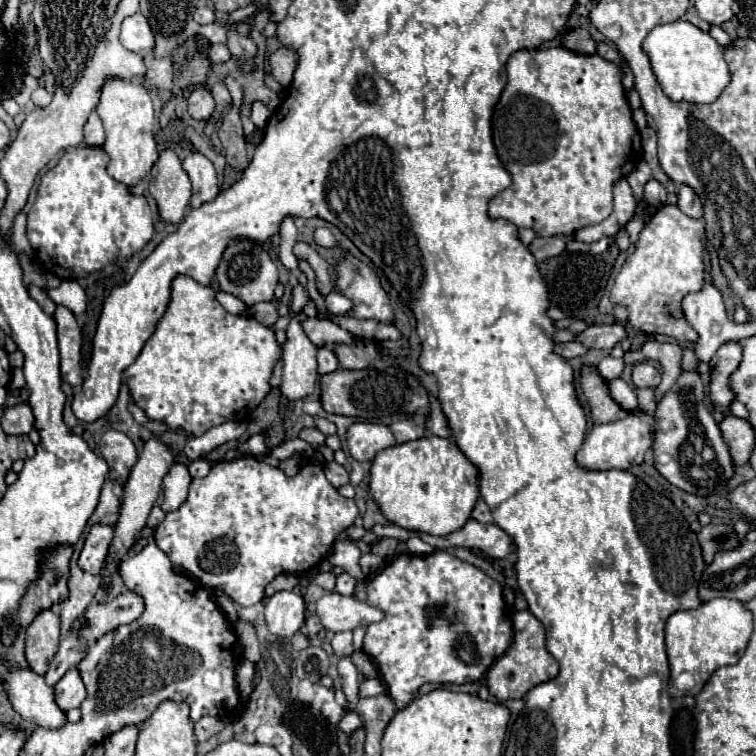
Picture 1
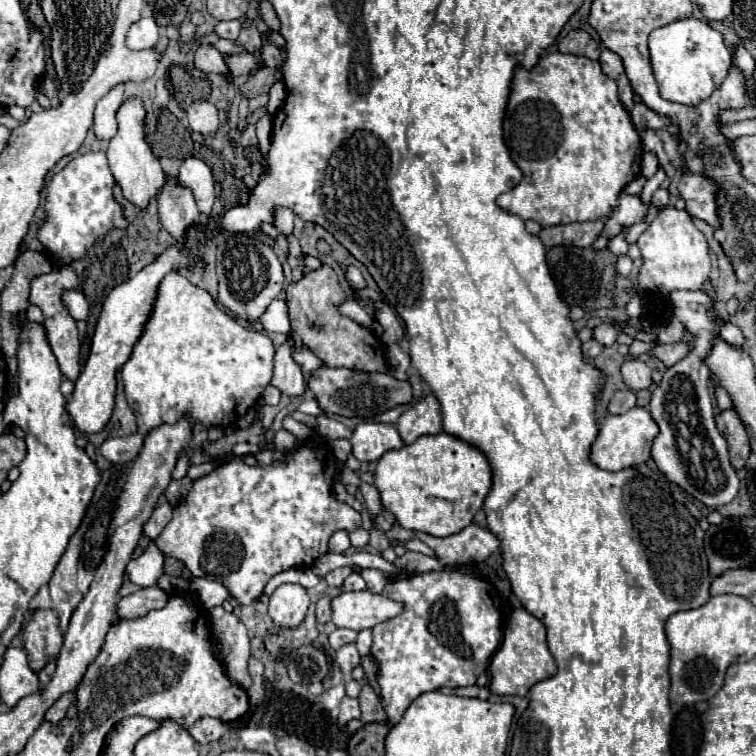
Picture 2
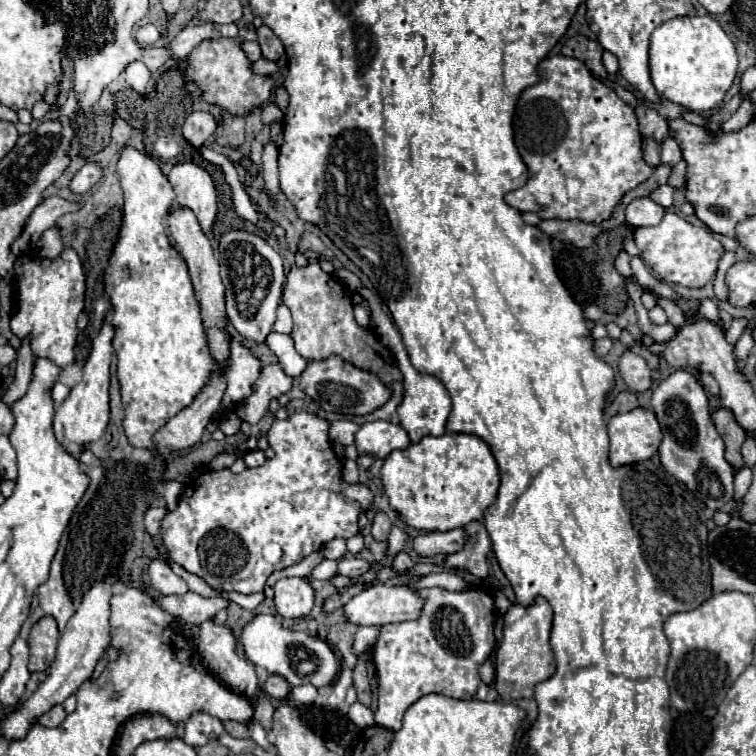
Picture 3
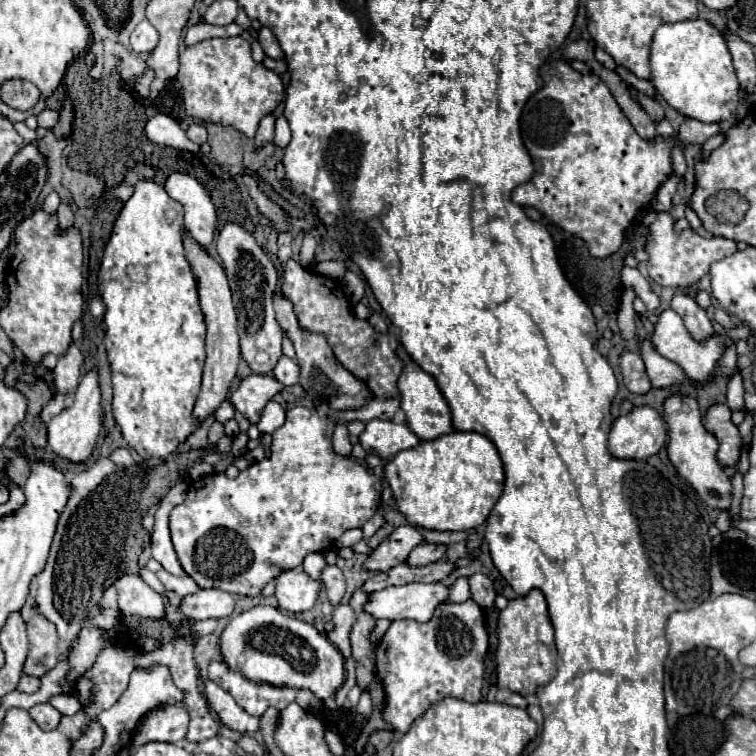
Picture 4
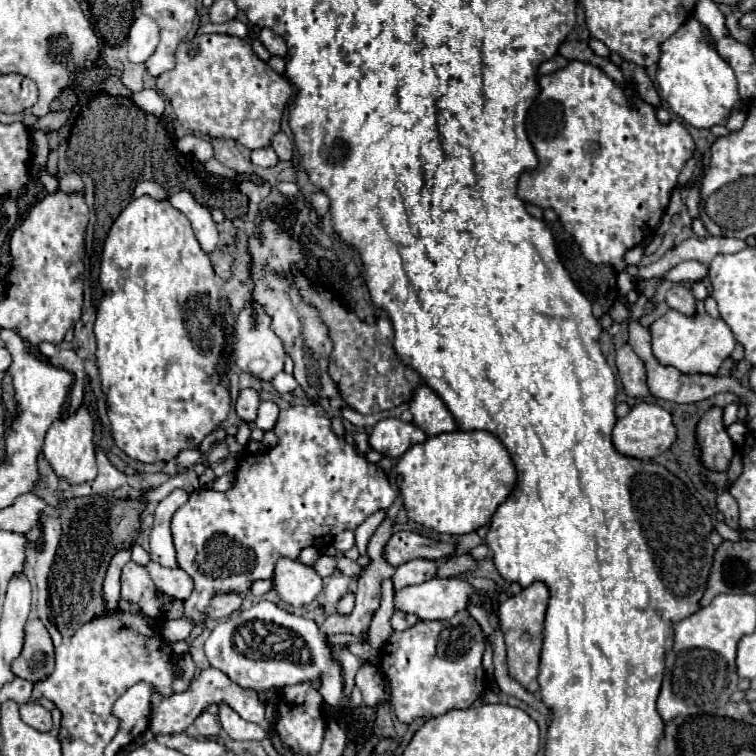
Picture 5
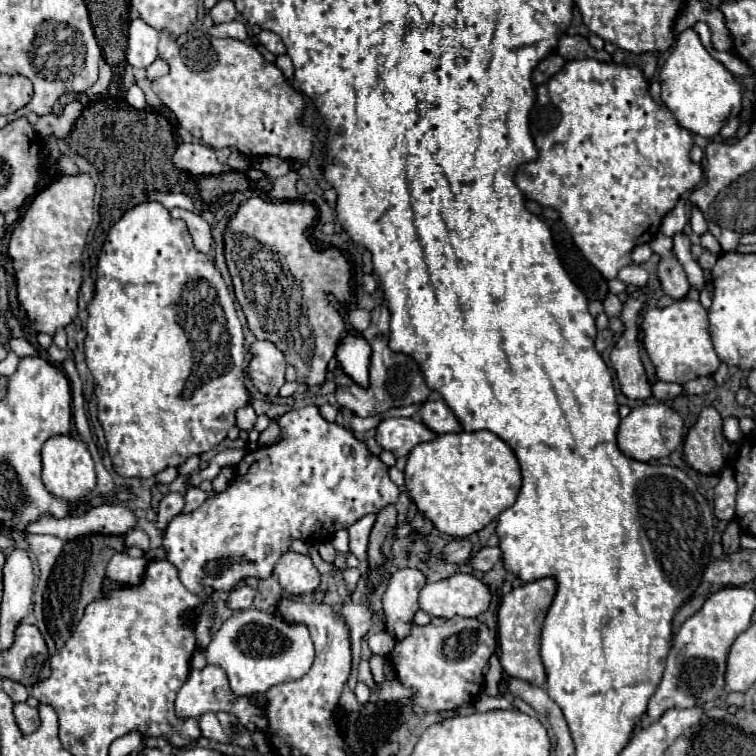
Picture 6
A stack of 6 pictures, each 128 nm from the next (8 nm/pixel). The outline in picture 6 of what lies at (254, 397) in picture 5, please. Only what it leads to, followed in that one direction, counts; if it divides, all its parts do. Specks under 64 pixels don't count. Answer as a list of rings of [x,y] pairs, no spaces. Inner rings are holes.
[[[244,406],[244,408],[240,408],[240,412],[236,412],[238,428],[254,428],[254,422],[256,422],[256,414],[254,414],[252,406]]]

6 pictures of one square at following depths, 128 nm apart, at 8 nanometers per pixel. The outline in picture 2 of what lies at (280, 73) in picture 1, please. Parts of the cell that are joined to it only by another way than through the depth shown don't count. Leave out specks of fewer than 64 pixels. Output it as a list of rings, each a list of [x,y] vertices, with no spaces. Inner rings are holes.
[[[262,34],[262,54],[260,54],[260,58],[268,68],[282,66],[282,52],[268,40],[266,34]],[[274,82],[274,86],[270,88],[270,100],[268,100],[268,106],[266,106],[266,110],[268,110],[270,116],[276,114],[276,110],[282,106],[284,98],[286,98],[284,84],[282,84],[282,82]]]

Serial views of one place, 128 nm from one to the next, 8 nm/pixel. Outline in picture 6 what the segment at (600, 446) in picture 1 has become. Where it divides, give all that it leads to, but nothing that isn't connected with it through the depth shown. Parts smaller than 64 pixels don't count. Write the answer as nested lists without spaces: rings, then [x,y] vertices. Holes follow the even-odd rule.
[[[644,404],[634,408],[618,428],[618,446],[620,450],[638,462],[650,462],[672,454],[684,436],[684,422],[678,412],[674,412],[666,404]]]

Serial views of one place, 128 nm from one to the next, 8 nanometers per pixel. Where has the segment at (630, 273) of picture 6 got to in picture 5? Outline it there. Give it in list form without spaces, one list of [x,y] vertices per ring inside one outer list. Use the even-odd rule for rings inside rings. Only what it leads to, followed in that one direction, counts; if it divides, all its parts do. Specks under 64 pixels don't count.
[[[714,236],[690,238],[690,240],[684,240],[682,246],[672,248],[658,262],[654,262],[650,266],[644,266],[644,268],[638,268],[638,278],[648,280],[648,278],[654,278],[654,276],[662,276],[672,266],[676,266],[678,262],[684,262],[684,260],[698,260],[704,266],[710,266],[714,256],[734,254],[734,252],[740,252],[744,248],[748,248],[746,240],[728,240],[728,238],[714,238]]]

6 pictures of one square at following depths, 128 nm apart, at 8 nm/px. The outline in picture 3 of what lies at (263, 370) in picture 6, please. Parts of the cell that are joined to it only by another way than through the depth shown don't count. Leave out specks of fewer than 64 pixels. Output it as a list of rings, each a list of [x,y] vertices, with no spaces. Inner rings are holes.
[[[230,230],[218,242],[220,276],[226,286],[226,312],[232,326],[256,344],[262,344],[276,322],[276,308],[282,300],[282,284],[286,280],[282,258],[260,236],[246,230]]]

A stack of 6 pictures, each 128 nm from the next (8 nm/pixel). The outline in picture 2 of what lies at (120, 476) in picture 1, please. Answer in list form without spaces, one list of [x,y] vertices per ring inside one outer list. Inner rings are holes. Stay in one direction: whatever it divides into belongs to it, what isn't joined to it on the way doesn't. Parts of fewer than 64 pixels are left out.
[[[178,272],[166,274],[156,290],[154,308],[144,324],[142,336],[138,338],[132,356],[120,370],[126,402],[136,412],[138,430],[124,438],[106,440],[102,444],[102,456],[114,464],[134,460],[150,432],[148,428],[158,428],[164,422],[176,422],[186,412],[194,414],[196,420],[206,426],[232,424],[232,420],[238,420],[250,406],[256,404],[264,388],[270,384],[272,358],[274,346],[266,334],[252,332],[244,328],[236,318],[218,310],[208,292],[196,288]]]

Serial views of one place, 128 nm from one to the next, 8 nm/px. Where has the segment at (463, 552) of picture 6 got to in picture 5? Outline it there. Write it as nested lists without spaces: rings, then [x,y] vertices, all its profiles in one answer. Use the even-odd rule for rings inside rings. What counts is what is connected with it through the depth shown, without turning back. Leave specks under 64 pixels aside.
[[[396,532],[384,550],[384,558],[396,568],[404,562],[424,558],[424,560],[442,560],[456,552],[456,546],[452,542],[438,542],[414,532]]]

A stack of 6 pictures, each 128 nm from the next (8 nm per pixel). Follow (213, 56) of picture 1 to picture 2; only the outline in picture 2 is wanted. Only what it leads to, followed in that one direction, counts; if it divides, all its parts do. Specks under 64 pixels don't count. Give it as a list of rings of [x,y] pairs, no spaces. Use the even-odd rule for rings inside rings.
[[[232,54],[232,56],[226,56],[226,64],[228,68],[232,70],[232,74],[250,74],[250,72],[256,72],[262,68],[262,62],[260,58],[256,58],[254,54]]]

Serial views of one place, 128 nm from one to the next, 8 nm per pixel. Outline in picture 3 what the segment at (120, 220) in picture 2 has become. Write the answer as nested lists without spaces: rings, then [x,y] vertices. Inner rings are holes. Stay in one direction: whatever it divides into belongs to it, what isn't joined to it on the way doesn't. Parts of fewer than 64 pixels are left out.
[[[88,162],[88,164],[86,164],[84,168],[80,168],[80,170],[76,172],[76,176],[72,178],[72,182],[70,182],[72,192],[78,192],[78,194],[80,194],[80,192],[90,190],[90,186],[92,186],[94,182],[98,182],[100,174],[102,174],[100,166],[98,166],[98,164]]]

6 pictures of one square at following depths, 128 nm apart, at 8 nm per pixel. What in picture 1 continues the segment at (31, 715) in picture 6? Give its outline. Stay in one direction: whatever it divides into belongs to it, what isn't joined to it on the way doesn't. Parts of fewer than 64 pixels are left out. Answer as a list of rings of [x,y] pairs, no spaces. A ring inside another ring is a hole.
[[[76,668],[68,670],[62,676],[62,680],[54,686],[54,694],[56,694],[56,704],[62,712],[68,712],[70,708],[80,708],[86,692],[84,692],[84,684]]]

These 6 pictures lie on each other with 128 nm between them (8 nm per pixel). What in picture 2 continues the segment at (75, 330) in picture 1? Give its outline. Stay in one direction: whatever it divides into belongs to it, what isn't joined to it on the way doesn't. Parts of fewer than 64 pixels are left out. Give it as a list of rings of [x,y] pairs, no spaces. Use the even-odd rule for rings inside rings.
[[[62,264],[62,266],[54,266],[50,274],[46,276],[36,276],[30,284],[30,304],[38,306],[44,314],[44,330],[46,330],[46,338],[48,338],[48,344],[58,360],[58,366],[60,366],[60,372],[68,378],[68,380],[76,380],[78,374],[80,374],[80,360],[78,360],[78,354],[80,354],[80,338],[78,338],[78,328],[76,328],[76,322],[74,318],[70,316],[68,308],[64,306],[62,302],[62,294],[68,292],[68,290],[80,290],[80,278],[78,274],[74,272],[74,268],[70,264]]]

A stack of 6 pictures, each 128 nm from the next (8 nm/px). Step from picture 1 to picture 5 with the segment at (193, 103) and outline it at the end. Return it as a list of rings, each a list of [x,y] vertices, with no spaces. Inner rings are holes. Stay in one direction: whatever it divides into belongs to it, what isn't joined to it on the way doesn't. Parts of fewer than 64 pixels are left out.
[[[184,136],[176,142],[176,148],[182,152],[182,154],[192,154],[200,164],[206,164],[212,156],[214,156],[214,150],[210,146],[208,140],[204,138],[198,138],[198,136]]]

